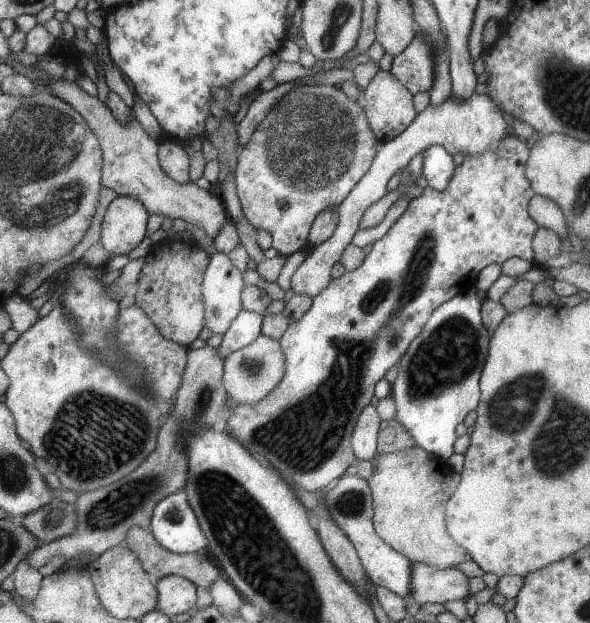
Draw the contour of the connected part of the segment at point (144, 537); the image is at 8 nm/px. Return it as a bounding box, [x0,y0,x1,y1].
[125,526,220,591]

